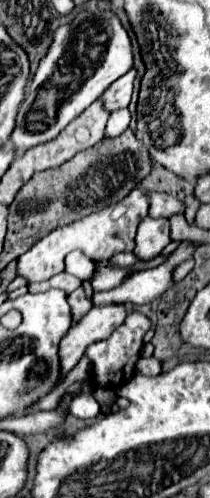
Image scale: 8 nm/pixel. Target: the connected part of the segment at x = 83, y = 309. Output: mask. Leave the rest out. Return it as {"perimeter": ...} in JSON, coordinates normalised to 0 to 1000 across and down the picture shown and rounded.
{"perimeter":[[[390,574],[362,578],[362,582],[324,594],[324,610],[333,610],[333,618],[343,618],[343,647],[352,647],[352,651],[371,651],[381,639],[438,618],[438,606],[410,598],[410,586],[400,586]]]}

